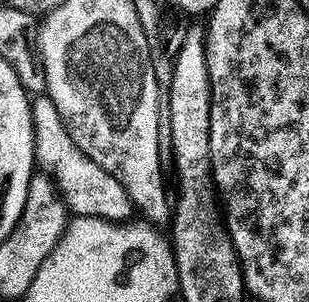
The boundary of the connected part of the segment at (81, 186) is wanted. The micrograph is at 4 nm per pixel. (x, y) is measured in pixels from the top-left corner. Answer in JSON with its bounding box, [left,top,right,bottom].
[30,93,134,221]

